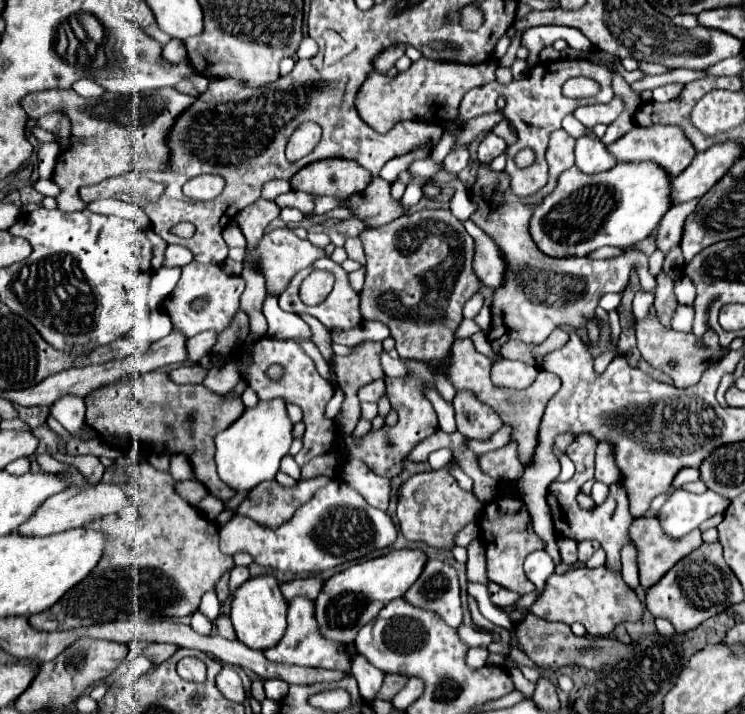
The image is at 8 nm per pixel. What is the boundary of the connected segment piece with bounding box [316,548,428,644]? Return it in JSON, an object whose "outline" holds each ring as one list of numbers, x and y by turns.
{"outline":[[400,548,334,574,330,580,326,580,324,590,316,600,316,620,322,634,330,640,352,644,358,630,372,622,390,600,406,594,406,590,422,574,426,560,428,556,420,548]]}

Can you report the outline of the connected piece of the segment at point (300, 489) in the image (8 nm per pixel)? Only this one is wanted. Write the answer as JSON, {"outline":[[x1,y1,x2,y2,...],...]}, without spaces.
{"outline":[[318,476,312,480,300,480,296,486,282,486,276,480,266,480,248,492,234,514,244,514,254,522,278,528,284,520,290,520,292,514,306,504,328,480,330,478,326,476]]}

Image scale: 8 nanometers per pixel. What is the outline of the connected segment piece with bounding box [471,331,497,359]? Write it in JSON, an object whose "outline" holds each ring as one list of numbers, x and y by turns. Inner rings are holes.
{"outline":[[482,331,474,334,474,336,471,337,471,340,478,352,486,355,490,359,494,359,497,356,497,354,491,350,491,346,489,342,486,341,487,338,484,336]]}

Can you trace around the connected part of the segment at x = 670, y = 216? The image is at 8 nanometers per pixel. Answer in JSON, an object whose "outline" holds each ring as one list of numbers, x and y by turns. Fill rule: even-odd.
{"outline":[[690,200,690,202,682,202,670,208,670,212,662,218,660,226,658,226,658,248,662,252,668,252,670,248,680,244,682,238,682,228,686,224,686,216,690,216,690,212,694,212,698,200]]}

